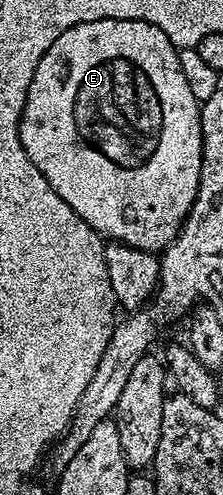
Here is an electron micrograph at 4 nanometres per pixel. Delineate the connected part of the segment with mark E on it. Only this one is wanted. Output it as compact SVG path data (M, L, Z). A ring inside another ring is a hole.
M101 18L91 22L81 22L68 32L64 32L44 52L36 72L32 76L32 84L26 93L26 103L22 109L22 118L18 121L18 135L20 144L24 144L24 152L28 152L28 160L40 168L44 180L52 184L56 196L76 212L85 222L101 234L103 239L111 242L122 242L126 246L161 252L169 246L170 242L180 232L183 220L188 216L192 204L198 195L198 181L202 167L202 112L196 96L192 96L188 88L188 80L184 80L184 71L180 68L178 50L156 28L140 20L127 18Z

